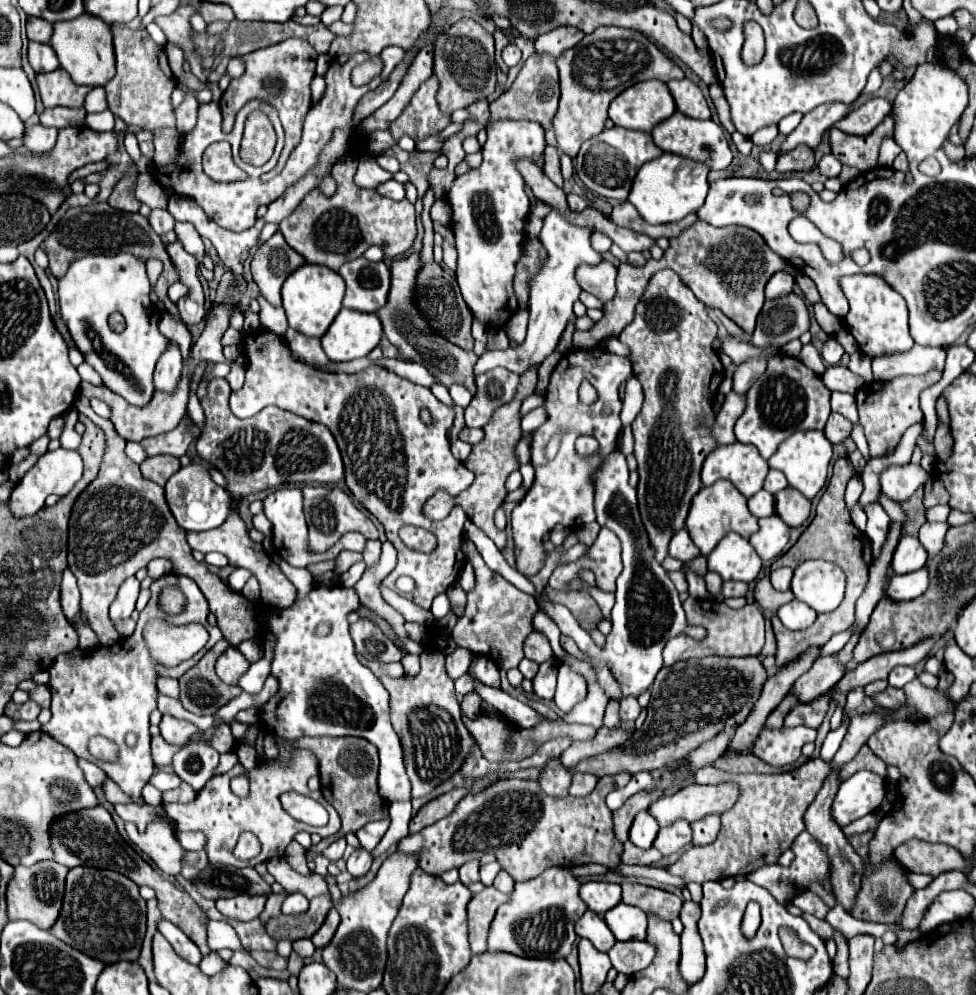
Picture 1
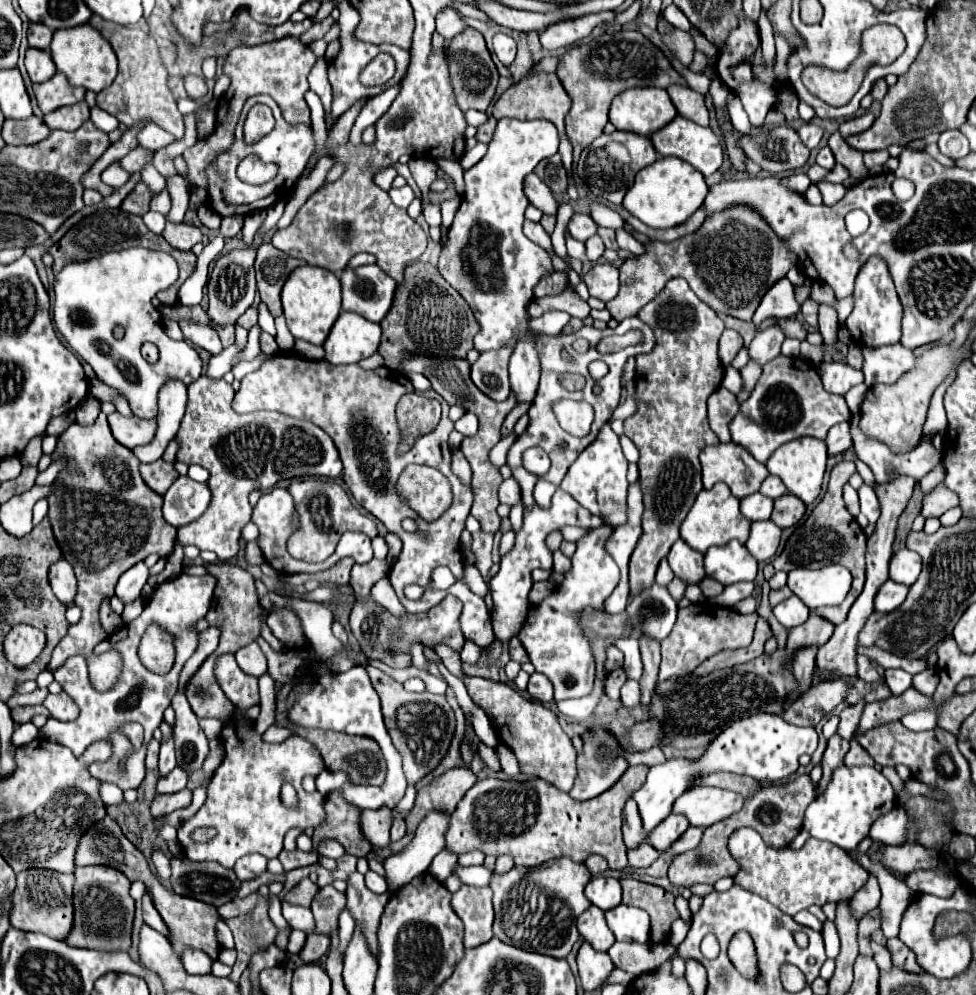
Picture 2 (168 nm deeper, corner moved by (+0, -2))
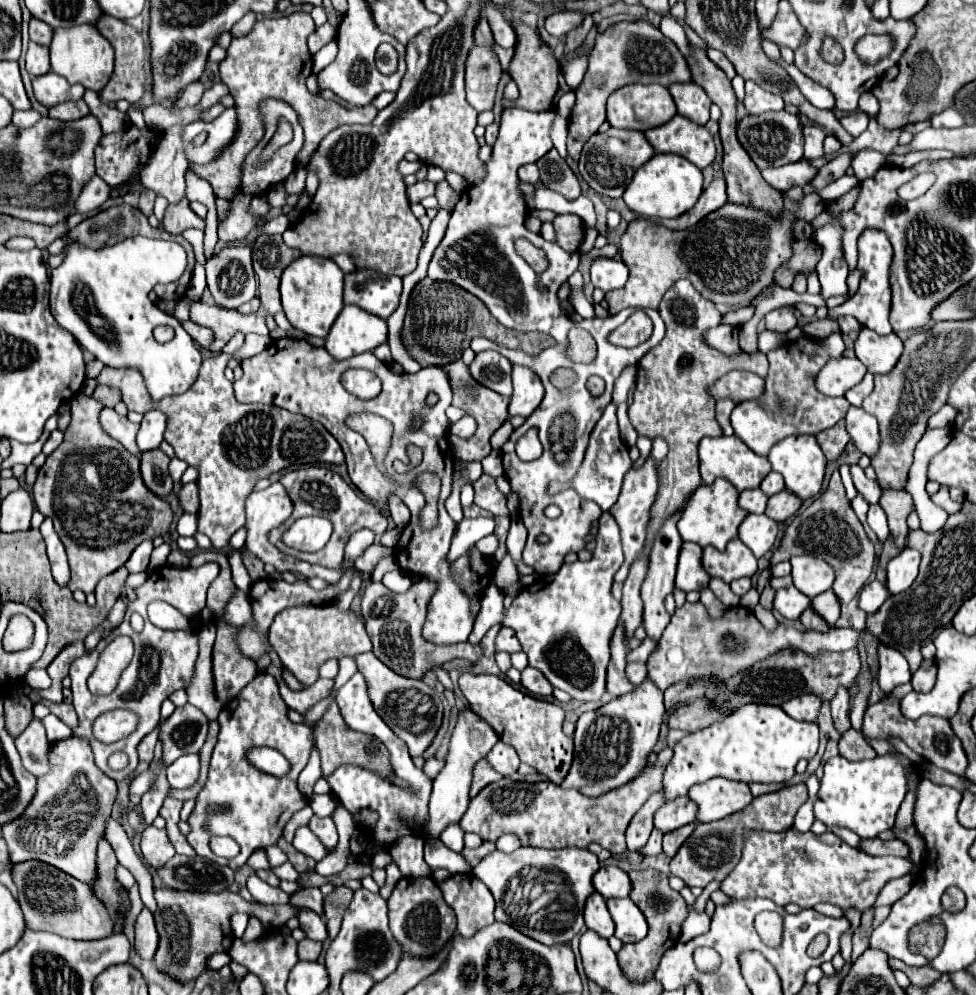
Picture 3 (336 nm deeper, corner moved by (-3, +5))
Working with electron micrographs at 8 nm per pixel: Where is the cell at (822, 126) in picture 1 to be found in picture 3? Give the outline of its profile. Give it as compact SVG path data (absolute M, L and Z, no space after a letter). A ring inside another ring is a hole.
M807 126L803 130L805 134L805 158L807 160L815 160L815 158L821 158L825 152L823 152L823 140L825 140L825 132L823 128L819 126Z

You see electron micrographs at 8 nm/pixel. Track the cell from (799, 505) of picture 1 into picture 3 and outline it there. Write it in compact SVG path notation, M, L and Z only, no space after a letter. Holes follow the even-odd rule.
M783 490L769 498L765 514L775 522L785 522L799 510L799 506L801 506L801 500L797 496L793 496L789 490Z

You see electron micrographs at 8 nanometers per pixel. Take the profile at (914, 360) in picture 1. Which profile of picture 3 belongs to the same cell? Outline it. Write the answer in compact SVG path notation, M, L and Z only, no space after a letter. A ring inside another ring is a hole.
M863 328L859 332L859 338L855 340L855 354L871 374L889 372L897 364L901 352L903 352L903 342L895 332L879 336L877 332Z

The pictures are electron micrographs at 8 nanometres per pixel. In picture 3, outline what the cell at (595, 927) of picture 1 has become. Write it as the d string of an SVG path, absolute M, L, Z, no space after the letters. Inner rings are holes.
M593 892L587 898L587 904L585 904L585 924L587 924L589 930L597 932L603 938L613 936L613 932L615 932L615 924L613 924L611 916L609 916L609 910L605 906L605 898L601 898L599 892Z

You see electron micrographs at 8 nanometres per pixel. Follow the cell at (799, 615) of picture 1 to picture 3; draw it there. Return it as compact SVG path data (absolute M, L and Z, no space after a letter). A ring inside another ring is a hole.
M793 586L779 588L773 600L773 608L789 620L797 620L807 606L809 606L809 598L801 596L801 592L797 592L797 588Z

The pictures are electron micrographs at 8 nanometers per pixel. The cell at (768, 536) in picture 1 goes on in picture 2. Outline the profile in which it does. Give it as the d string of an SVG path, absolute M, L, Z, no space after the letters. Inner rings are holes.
M754 521L750 529L750 537L746 541L746 549L758 561L770 561L780 547L782 529L778 529L772 521Z

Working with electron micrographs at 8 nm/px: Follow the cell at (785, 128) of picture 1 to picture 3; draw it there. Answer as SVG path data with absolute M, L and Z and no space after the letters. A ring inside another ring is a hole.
M779 62L787 72L789 76L795 80L795 84L801 88L803 96L813 104L813 106L819 106L819 108L829 108L833 110L835 108L835 96L831 90L819 86L817 82L813 82L811 78L803 76L803 74L797 74L797 68L793 64L787 64L787 62Z

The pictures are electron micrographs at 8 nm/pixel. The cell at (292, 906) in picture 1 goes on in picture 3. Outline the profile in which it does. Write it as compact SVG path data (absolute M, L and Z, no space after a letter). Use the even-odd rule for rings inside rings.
M301 910L299 922L301 922L301 930L307 934L307 938L319 940L319 942L325 942L327 940L327 926L325 926L323 918L317 916L315 912Z

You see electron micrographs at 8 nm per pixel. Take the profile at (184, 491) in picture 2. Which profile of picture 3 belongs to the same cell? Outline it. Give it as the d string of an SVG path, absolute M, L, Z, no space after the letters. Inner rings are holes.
M185 484L179 492L179 502L184 513L196 514L199 510L199 492L197 492L197 484Z

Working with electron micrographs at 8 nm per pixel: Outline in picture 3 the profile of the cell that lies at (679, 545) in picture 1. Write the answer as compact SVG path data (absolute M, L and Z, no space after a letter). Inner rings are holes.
M683 542L681 554L679 554L679 566L675 576L675 588L683 592L691 590L703 590L709 586L711 576L705 572L701 564L701 546L693 542Z

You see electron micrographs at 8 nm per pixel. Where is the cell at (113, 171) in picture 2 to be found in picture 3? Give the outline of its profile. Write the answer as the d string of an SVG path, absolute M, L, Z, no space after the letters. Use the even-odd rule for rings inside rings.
M85 90L83 100L87 102L91 114L99 118L99 124L101 124L101 128L103 128L103 133L123 132L123 130L131 124L129 118L127 118L127 114L119 112L117 108L109 108L107 104L103 104L103 102L99 100L99 94L97 94L97 92Z

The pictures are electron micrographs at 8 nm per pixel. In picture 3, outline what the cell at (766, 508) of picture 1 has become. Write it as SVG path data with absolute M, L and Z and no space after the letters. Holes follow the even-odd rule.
M759 488L745 490L739 494L739 506L749 514L763 514L767 506L767 496Z

